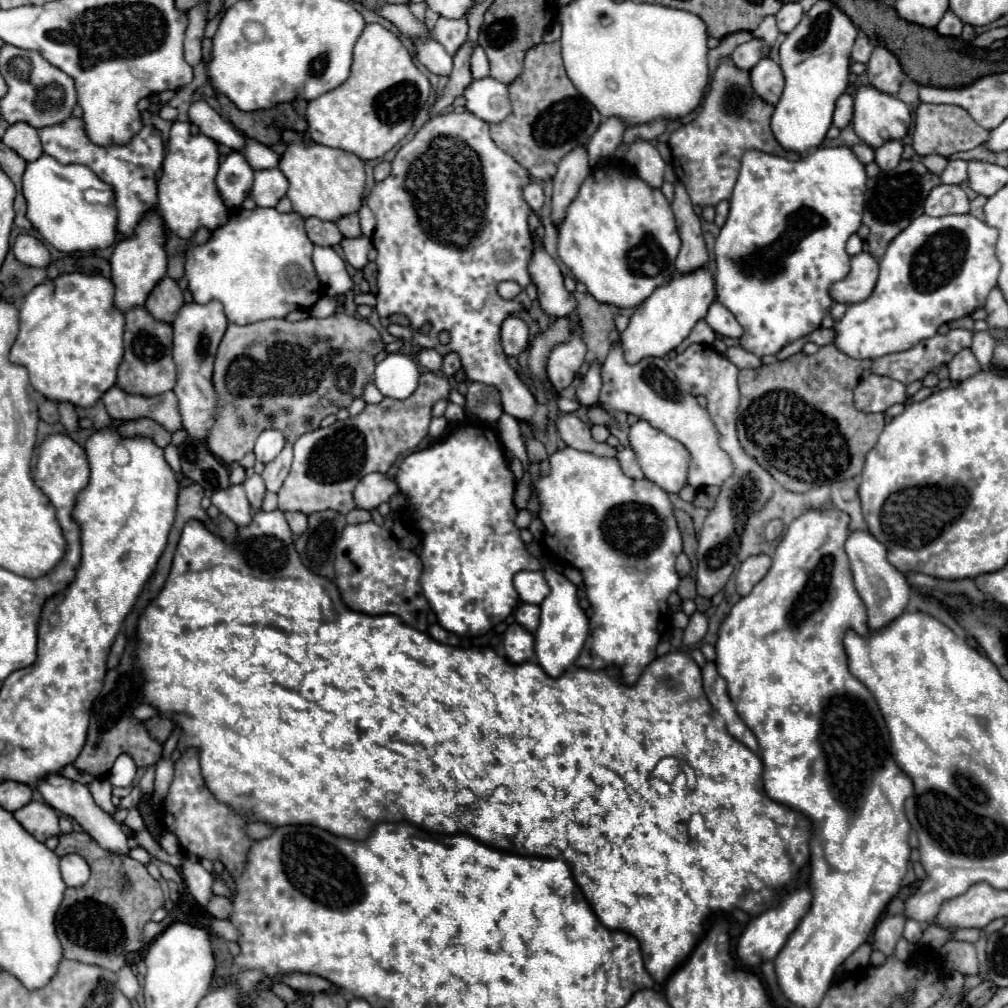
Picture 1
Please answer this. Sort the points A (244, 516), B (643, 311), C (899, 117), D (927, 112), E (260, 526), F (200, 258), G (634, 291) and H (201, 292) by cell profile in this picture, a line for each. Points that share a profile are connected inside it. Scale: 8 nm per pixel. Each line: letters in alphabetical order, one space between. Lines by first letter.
A
B
C
D
E
F H
G

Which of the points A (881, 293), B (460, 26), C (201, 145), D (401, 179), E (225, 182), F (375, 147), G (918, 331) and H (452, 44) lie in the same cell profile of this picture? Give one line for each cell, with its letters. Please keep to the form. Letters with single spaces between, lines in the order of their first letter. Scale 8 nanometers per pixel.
A G
B H
C
D
E
F

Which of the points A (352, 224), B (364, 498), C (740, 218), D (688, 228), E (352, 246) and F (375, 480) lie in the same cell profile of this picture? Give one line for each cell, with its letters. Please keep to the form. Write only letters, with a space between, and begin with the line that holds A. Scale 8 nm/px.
A
B F
C
D
E

